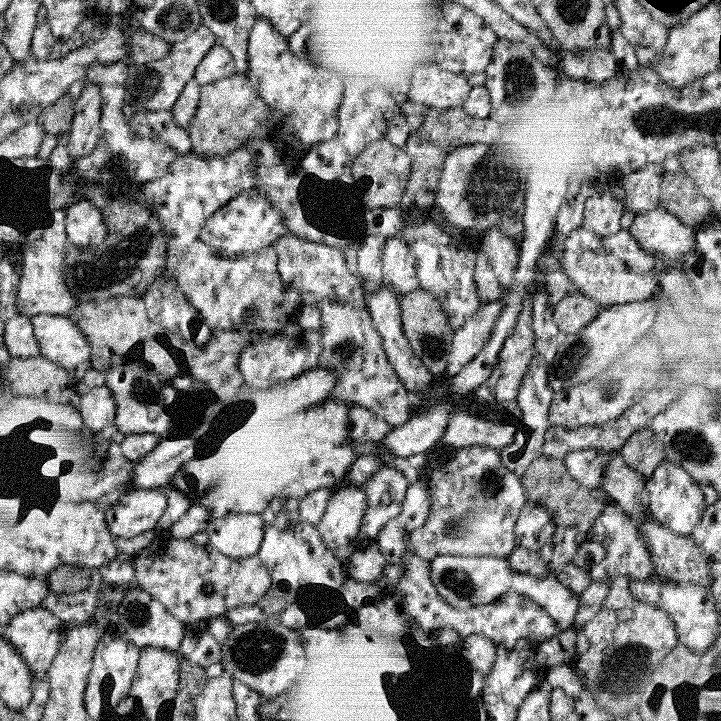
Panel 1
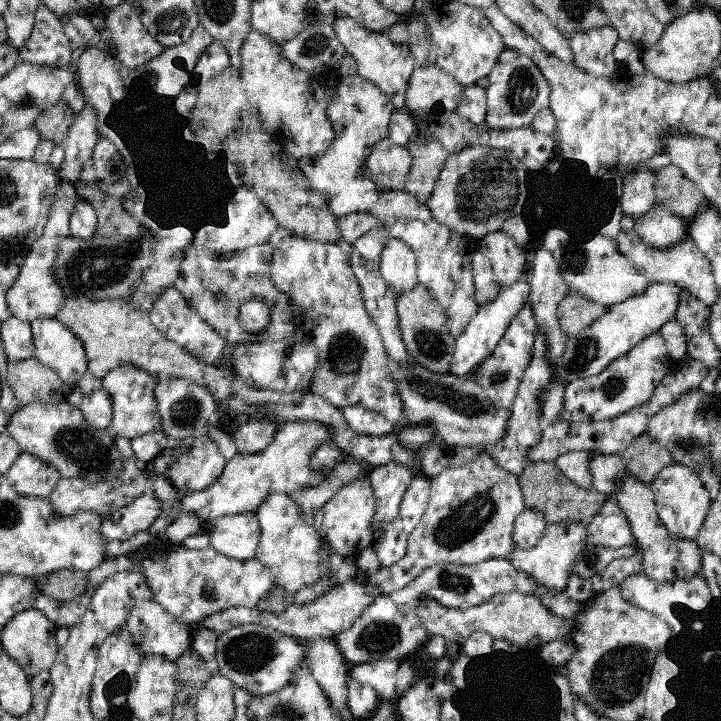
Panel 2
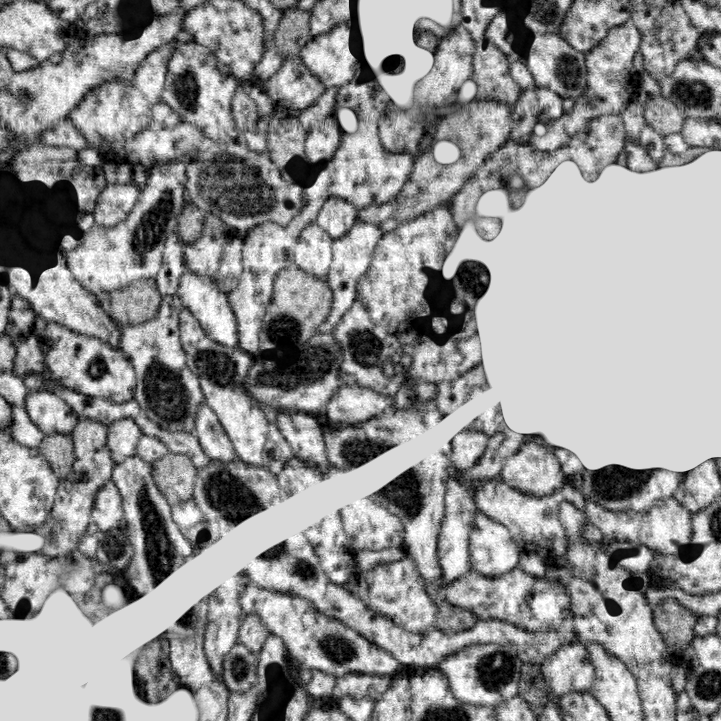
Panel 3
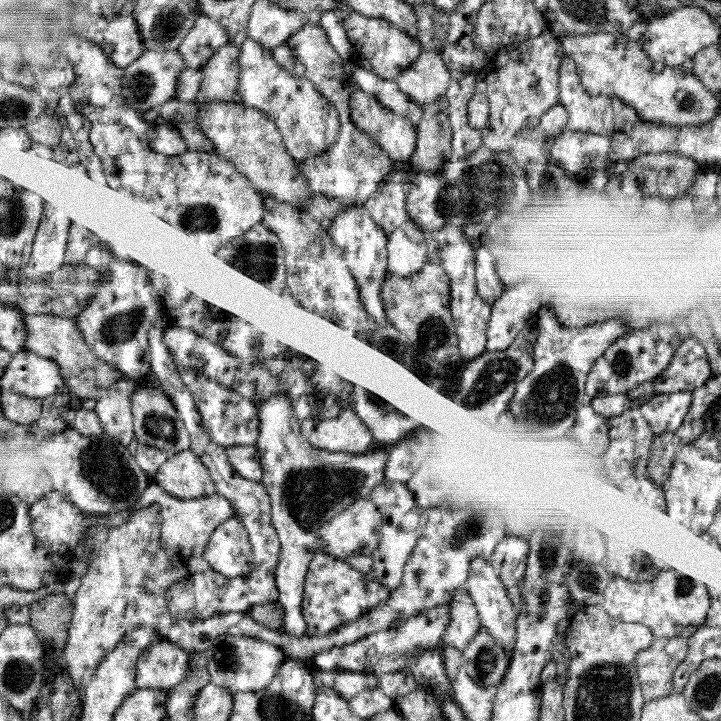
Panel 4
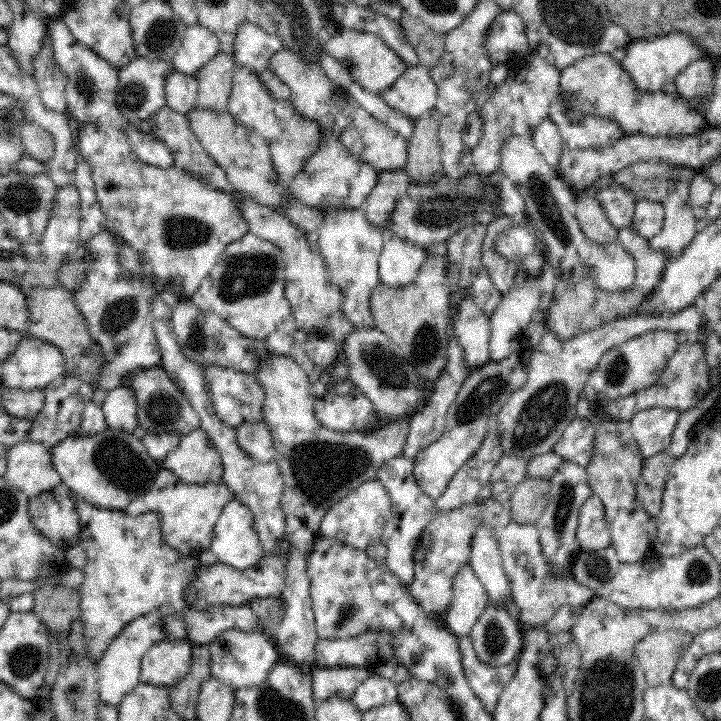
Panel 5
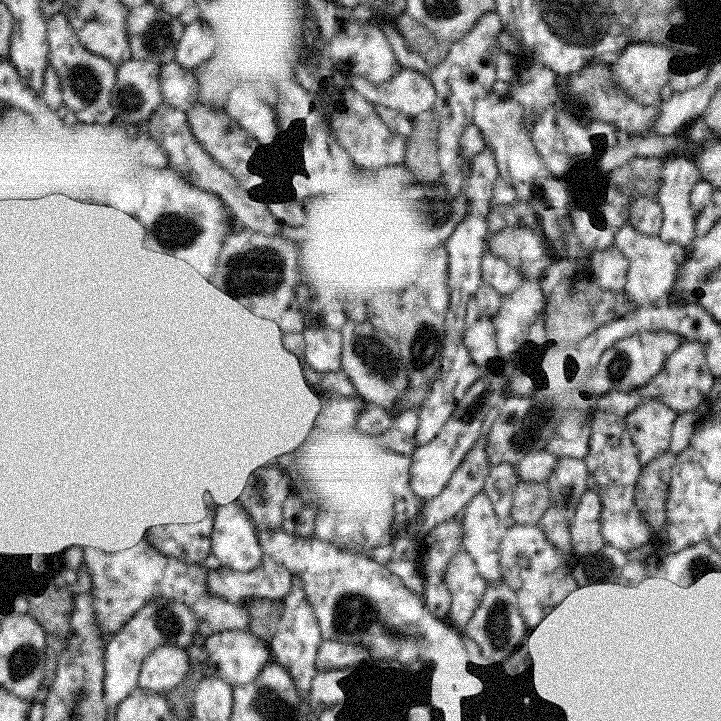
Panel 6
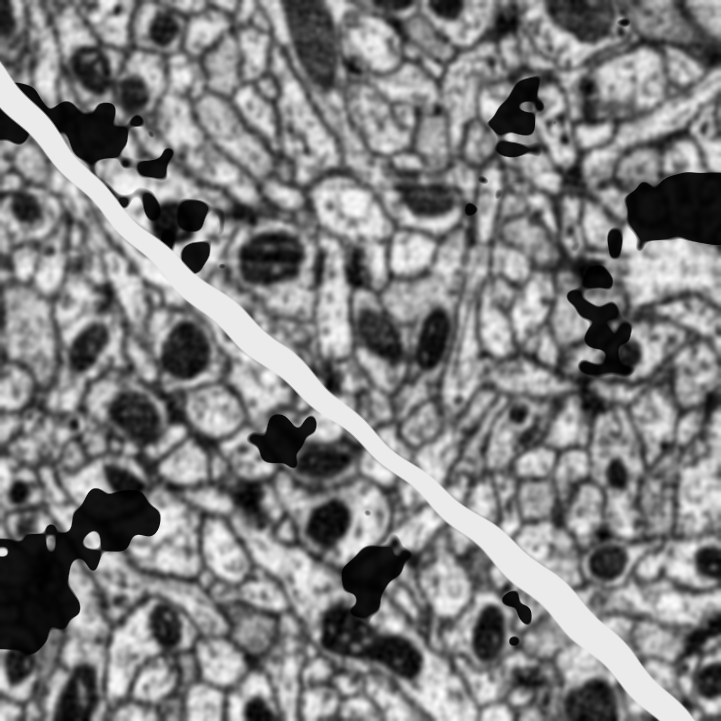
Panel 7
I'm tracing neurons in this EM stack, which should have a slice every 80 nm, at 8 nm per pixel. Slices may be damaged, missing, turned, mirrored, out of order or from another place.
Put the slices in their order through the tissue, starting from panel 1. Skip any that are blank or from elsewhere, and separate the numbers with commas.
1, 2, 3, 4, 5, 6, 7

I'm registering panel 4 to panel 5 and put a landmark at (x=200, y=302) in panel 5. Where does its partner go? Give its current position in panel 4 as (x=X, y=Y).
(x=189, y=321)

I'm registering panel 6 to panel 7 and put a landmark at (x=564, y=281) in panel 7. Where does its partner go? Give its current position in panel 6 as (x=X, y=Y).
(x=554, y=291)

